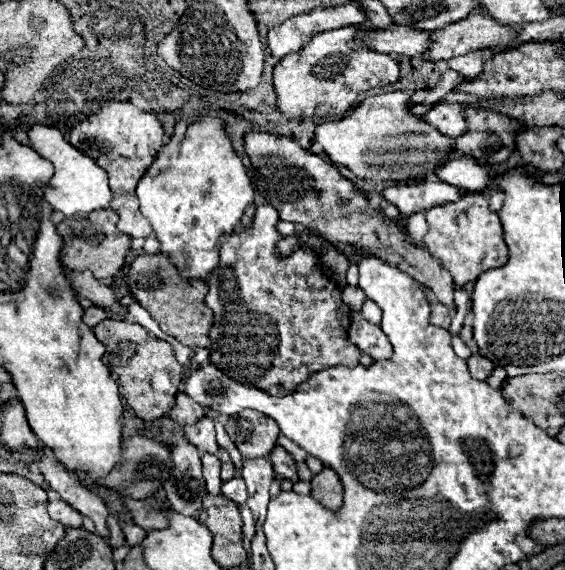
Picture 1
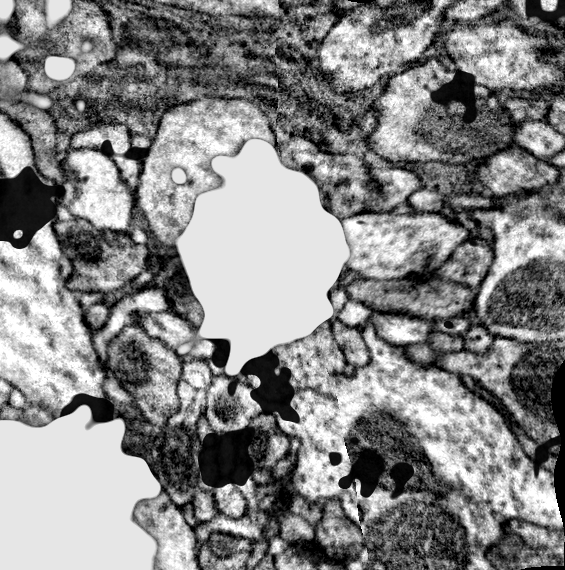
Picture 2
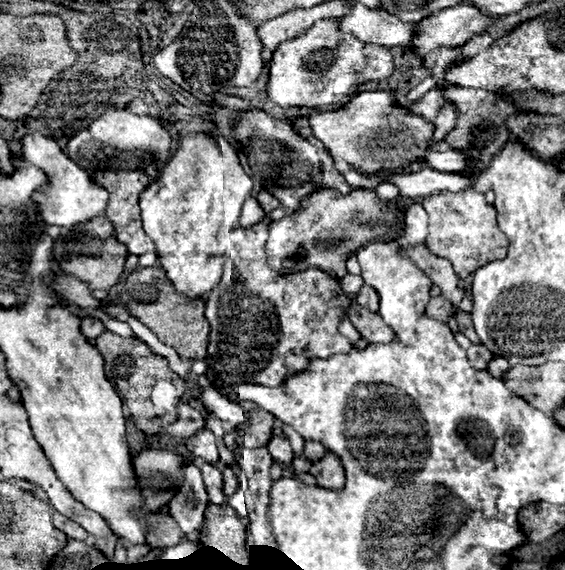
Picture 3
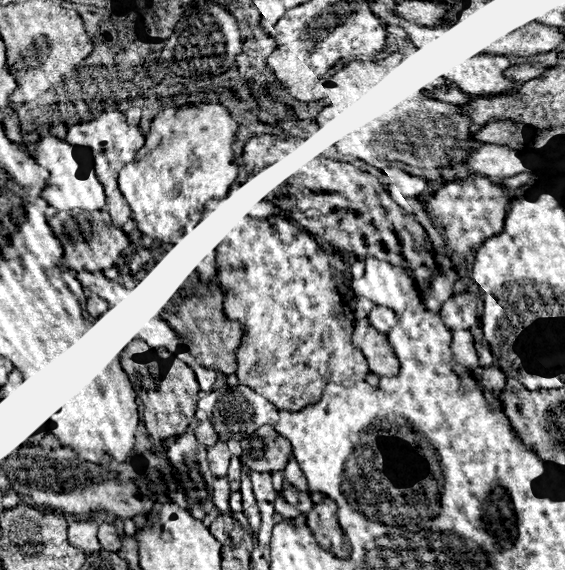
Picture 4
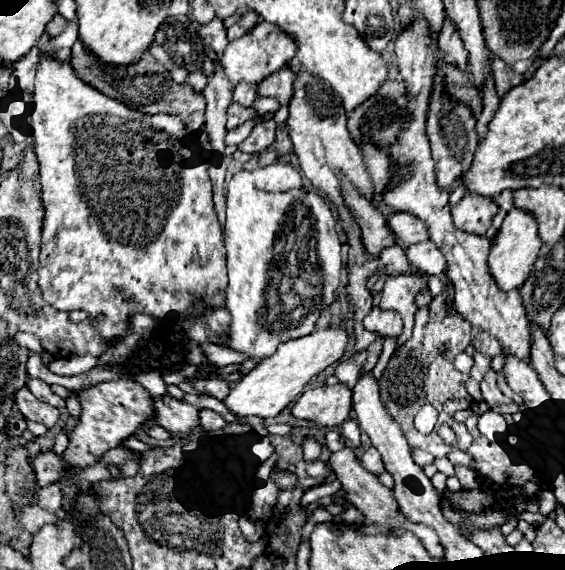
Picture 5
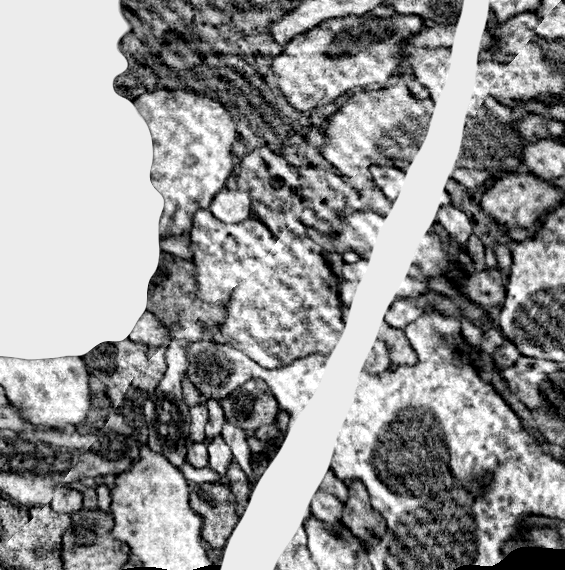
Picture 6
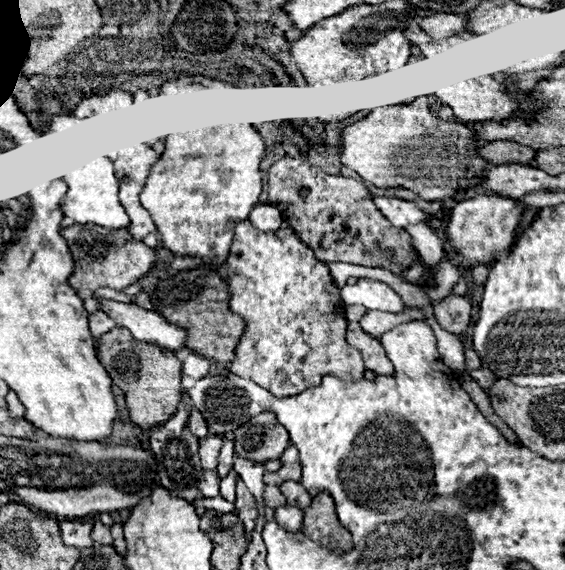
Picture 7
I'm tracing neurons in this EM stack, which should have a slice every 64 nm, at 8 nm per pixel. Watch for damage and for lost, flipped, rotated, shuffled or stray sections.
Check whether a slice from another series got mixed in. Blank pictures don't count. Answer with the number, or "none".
5

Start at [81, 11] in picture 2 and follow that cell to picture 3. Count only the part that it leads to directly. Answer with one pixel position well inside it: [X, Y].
[22, 51]

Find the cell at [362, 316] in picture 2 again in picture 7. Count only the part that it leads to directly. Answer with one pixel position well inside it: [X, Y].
[376, 322]

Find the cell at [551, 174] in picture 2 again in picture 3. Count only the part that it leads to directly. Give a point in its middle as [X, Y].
[462, 226]

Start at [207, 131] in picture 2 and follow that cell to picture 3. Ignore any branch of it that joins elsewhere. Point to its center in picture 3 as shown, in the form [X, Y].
[196, 213]

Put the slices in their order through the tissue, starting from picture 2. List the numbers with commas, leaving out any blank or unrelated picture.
2, 6, 7, 4, 1, 3

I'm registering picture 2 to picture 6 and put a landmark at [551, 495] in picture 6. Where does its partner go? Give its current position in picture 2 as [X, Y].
[544, 506]

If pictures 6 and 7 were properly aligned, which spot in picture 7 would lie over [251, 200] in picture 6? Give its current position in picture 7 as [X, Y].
[283, 208]

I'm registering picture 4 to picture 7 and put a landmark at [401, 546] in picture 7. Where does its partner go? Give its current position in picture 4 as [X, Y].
[406, 563]

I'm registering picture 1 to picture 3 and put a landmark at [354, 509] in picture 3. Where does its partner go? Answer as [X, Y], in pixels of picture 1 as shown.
[355, 521]

